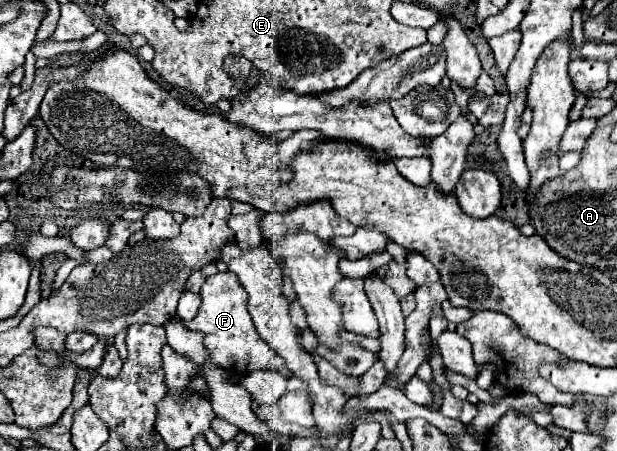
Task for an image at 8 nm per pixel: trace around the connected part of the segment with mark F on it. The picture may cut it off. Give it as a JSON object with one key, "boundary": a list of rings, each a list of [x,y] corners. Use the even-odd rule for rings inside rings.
{"boundary":[[[230,271],[219,272],[215,276],[209,276],[207,282],[201,288],[201,308],[197,312],[197,316],[187,322],[187,328],[191,330],[199,330],[205,334],[205,348],[211,354],[211,360],[221,366],[227,372],[237,372],[237,374],[249,374],[253,370],[265,368],[265,370],[275,370],[275,372],[283,372],[285,376],[289,376],[289,370],[283,362],[283,358],[279,354],[275,354],[271,350],[271,346],[267,342],[263,342],[263,338],[259,338],[251,316],[247,314],[247,294],[243,294],[243,286],[239,286],[239,278],[235,278],[235,274]]]}

